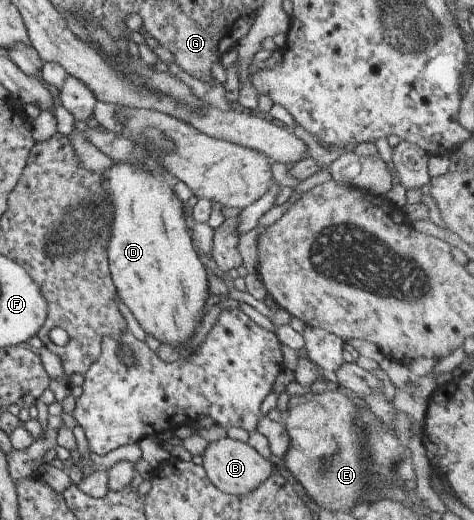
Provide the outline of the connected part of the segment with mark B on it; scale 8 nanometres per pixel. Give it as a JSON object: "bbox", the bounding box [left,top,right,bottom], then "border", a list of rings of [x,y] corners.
{"bbox":[201,436,274,496],"border":[[[227,436],[210,442],[201,455],[202,467],[210,483],[229,496],[243,496],[256,489],[265,479],[274,473],[274,465],[264,459],[246,442],[240,442]]]}

